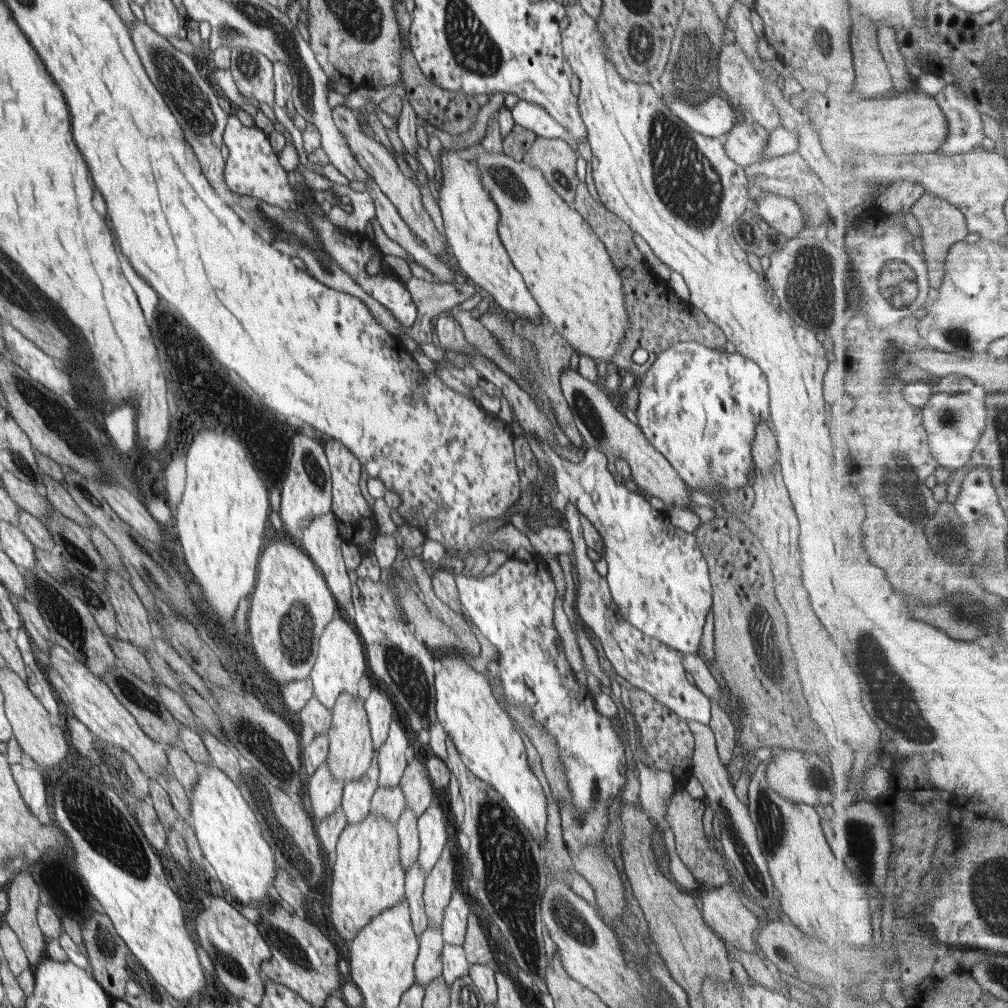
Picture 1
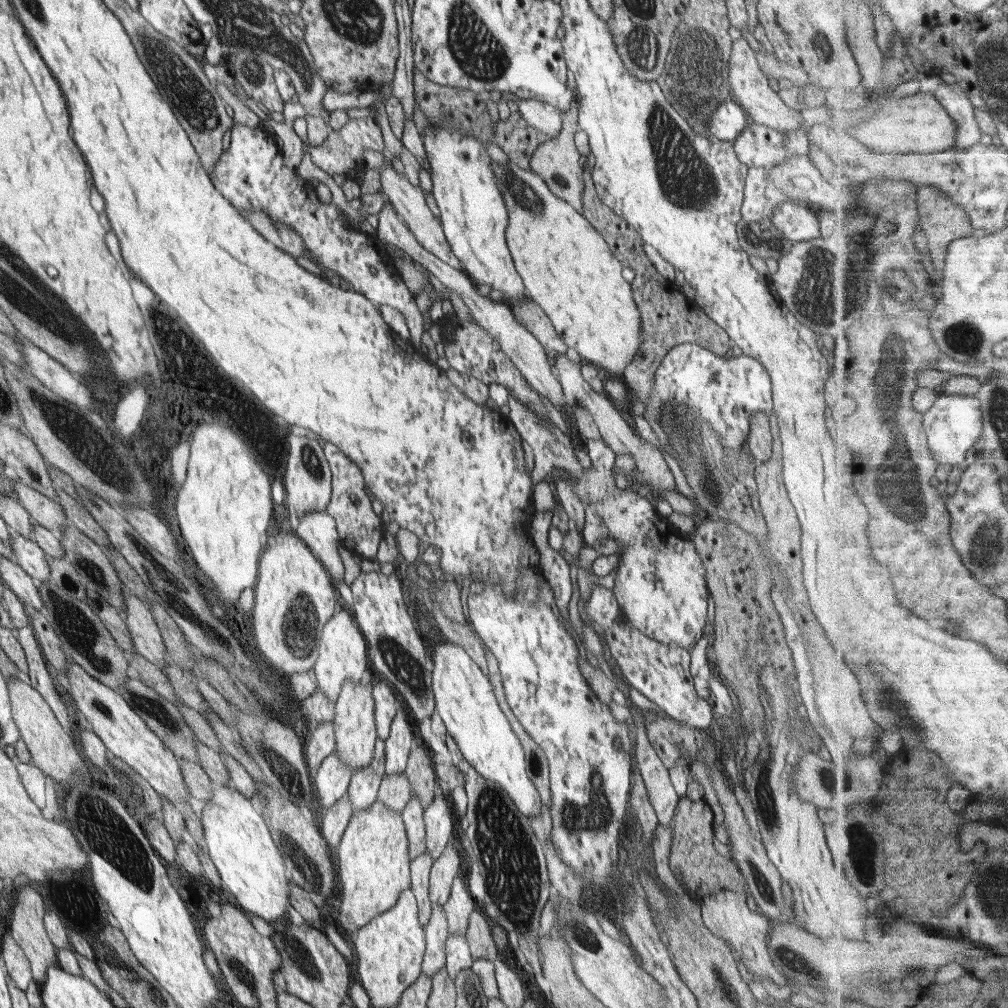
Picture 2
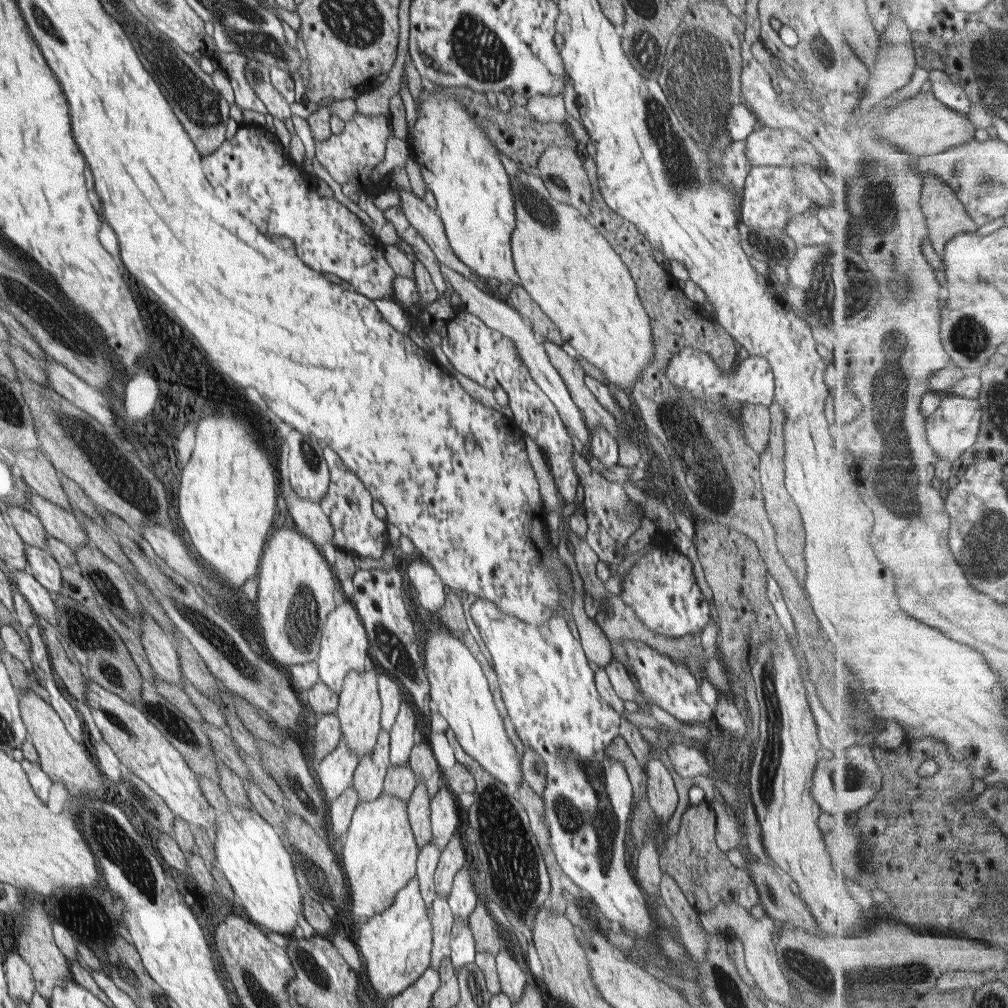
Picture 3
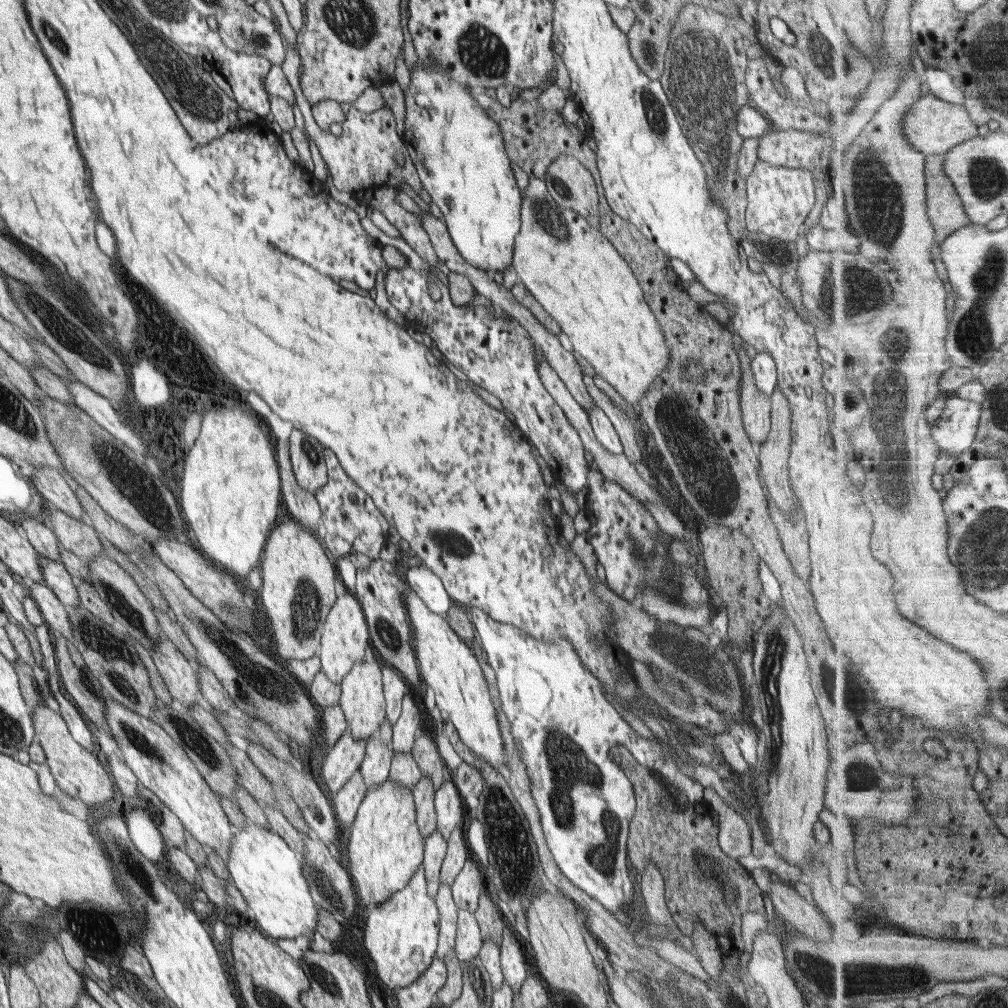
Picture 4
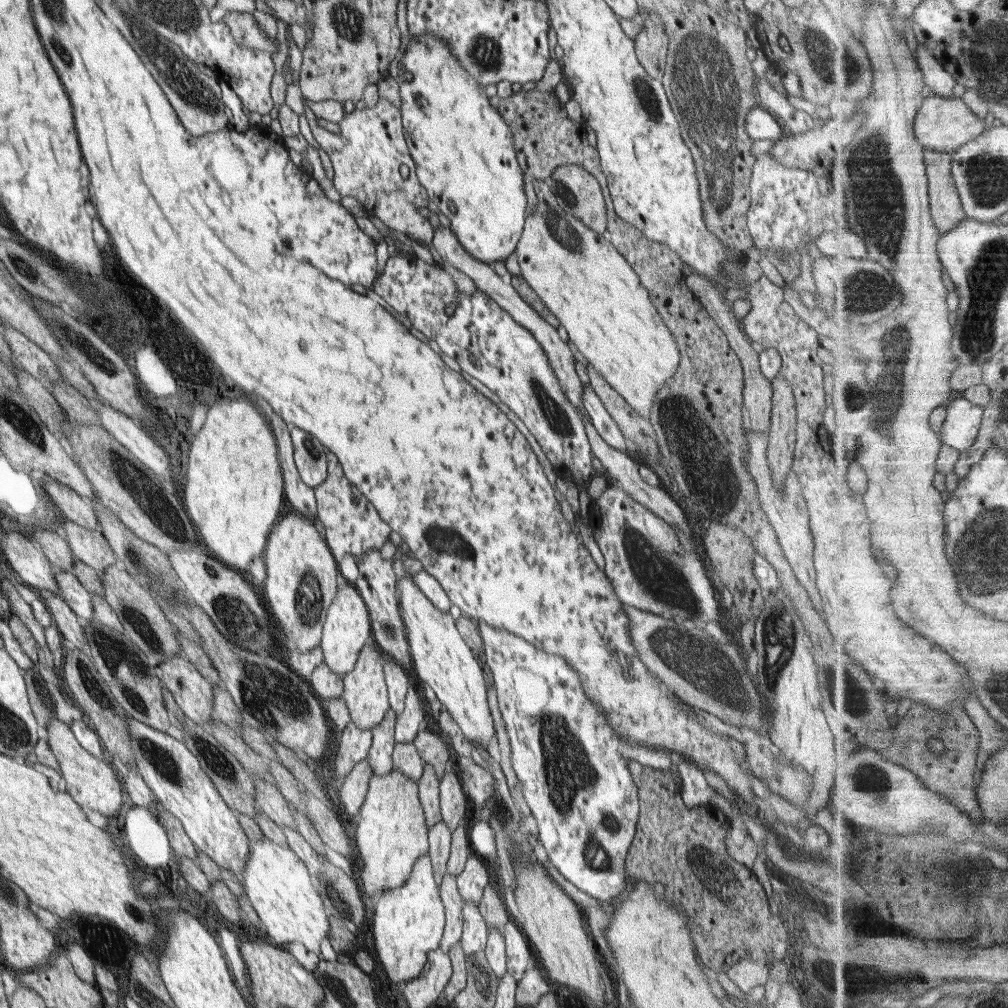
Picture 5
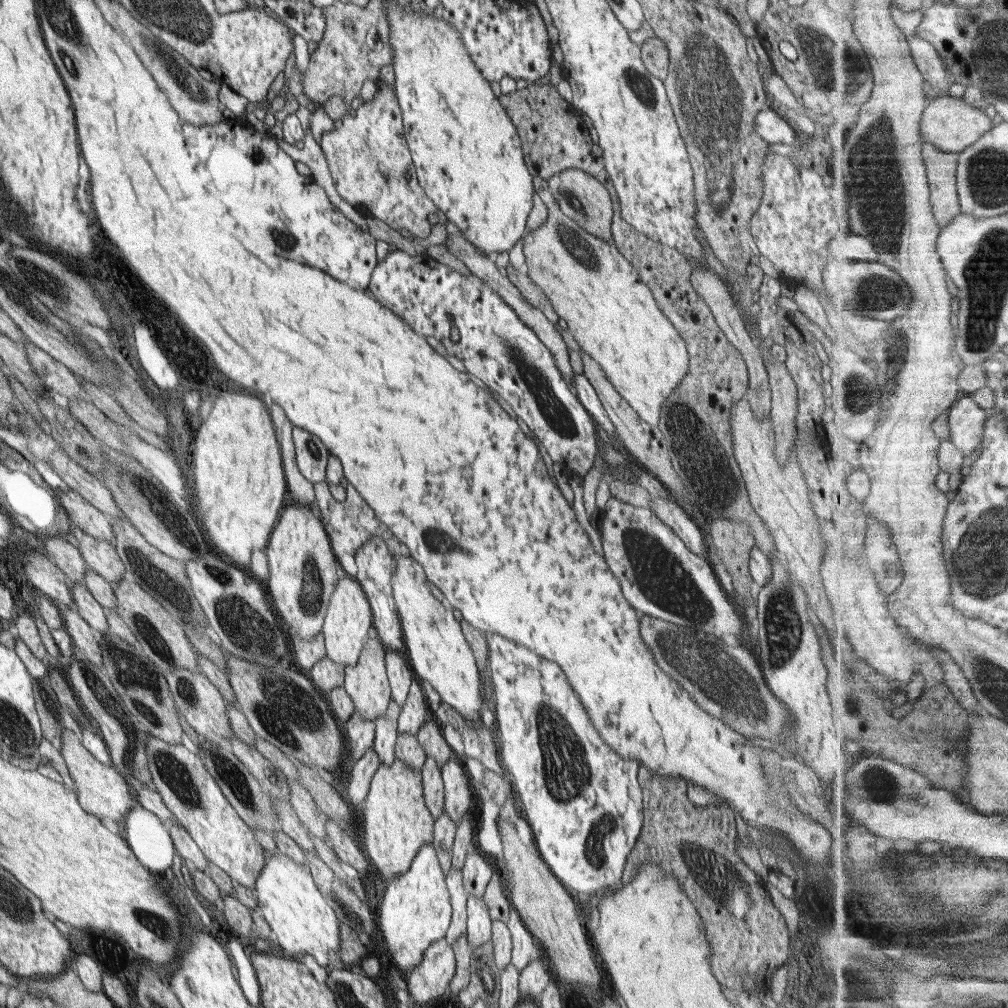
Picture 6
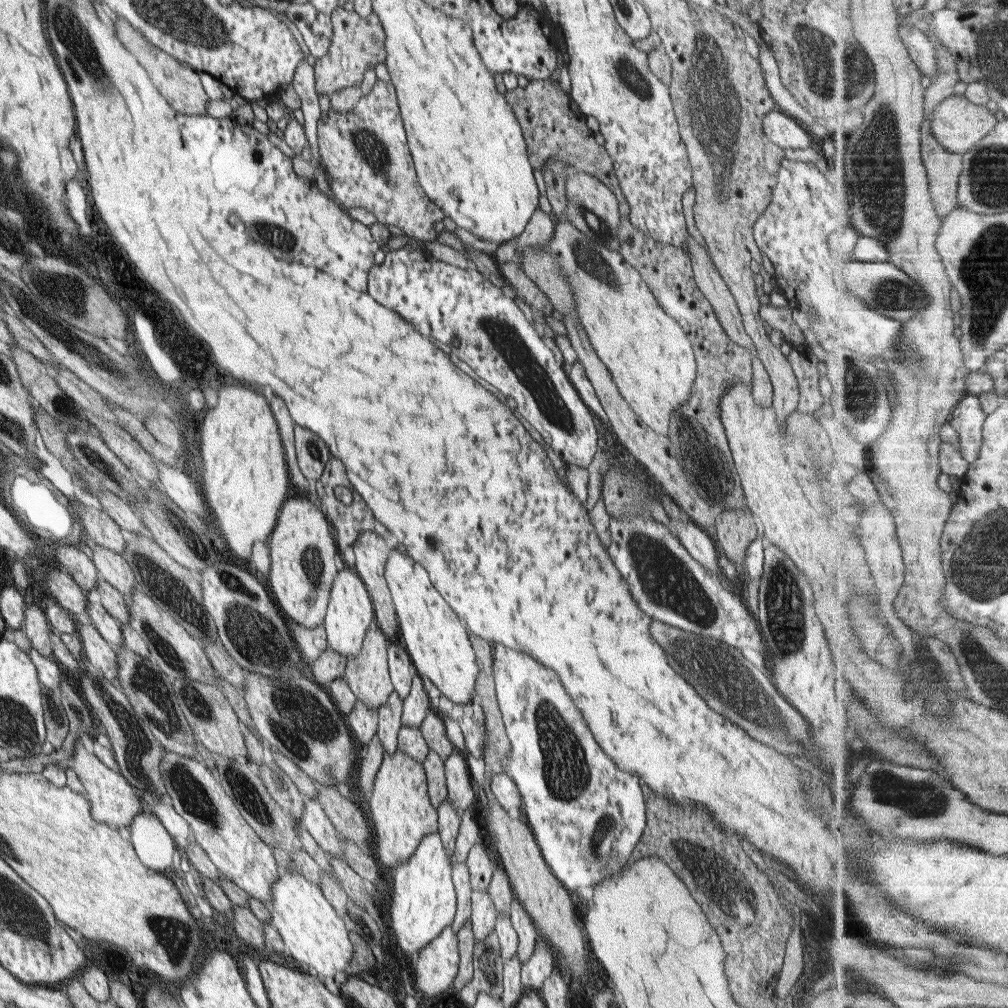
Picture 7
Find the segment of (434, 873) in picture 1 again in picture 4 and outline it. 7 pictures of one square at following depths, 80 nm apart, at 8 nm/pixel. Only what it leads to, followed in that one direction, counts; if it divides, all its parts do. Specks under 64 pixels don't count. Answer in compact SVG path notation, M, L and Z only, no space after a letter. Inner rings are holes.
M460 821L447 840L448 848L439 874L441 884L452 884L465 862L471 857L462 826L463 821Z

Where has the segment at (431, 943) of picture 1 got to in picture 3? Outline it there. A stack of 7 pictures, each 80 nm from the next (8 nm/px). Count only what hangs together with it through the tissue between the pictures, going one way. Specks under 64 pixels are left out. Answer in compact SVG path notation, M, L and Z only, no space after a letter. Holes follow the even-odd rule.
M438 895L433 900L431 907L431 921L433 932L433 943L431 952L432 970L441 965L442 960L451 954L450 939L455 916L448 904L447 896Z

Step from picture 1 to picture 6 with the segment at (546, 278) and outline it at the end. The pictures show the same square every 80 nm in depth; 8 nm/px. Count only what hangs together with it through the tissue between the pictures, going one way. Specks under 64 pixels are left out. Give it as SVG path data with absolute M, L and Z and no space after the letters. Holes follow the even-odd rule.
M544 188L536 192L548 207L548 220L524 237L524 256L530 278L544 291L553 309L567 322L579 346L596 361L622 398L639 417L658 427L665 400L679 387L689 371L686 341L673 322L660 312L652 291L640 278L633 264L610 242L591 235L560 211L552 194Z

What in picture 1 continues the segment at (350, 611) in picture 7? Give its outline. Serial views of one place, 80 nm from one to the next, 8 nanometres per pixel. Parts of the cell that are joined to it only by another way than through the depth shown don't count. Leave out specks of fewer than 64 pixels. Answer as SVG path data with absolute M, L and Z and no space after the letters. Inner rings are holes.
M339 611L324 628L317 646L317 658L309 674L309 678L314 683L313 696L323 702L324 706L332 712L332 708L342 692L356 696L358 682L366 674L367 658L353 624Z

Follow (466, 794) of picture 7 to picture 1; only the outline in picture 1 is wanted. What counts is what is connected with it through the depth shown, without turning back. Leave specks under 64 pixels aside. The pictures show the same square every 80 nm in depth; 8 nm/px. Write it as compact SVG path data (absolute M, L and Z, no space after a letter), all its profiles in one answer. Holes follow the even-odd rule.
M437 796L433 797L430 806L419 816L417 829L420 852L416 863L420 863L426 876L440 859L440 854L448 843L444 806Z

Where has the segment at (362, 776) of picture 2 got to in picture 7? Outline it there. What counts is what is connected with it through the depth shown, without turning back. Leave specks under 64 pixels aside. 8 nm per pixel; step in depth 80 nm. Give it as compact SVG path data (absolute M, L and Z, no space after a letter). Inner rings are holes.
M392 691L387 701L379 709L377 733L383 742L385 752L394 754L398 749L398 733L402 727L403 700Z

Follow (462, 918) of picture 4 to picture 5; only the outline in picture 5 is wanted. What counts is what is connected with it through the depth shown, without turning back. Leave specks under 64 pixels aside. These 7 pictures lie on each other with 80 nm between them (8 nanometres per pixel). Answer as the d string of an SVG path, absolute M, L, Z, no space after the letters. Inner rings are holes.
M466 901L463 905L463 931L460 942L468 958L485 950L489 929L478 904Z

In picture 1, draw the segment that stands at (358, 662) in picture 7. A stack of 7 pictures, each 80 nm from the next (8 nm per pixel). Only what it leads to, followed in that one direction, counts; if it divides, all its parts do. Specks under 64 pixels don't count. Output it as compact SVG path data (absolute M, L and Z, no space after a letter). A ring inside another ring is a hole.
M342 692L337 698L332 708L332 720L330 728L327 730L330 743L327 756L327 765L333 774L332 778L352 782L360 780L362 775L368 770L374 758L375 746L372 742L371 728L368 713L364 708L364 701L350 693Z

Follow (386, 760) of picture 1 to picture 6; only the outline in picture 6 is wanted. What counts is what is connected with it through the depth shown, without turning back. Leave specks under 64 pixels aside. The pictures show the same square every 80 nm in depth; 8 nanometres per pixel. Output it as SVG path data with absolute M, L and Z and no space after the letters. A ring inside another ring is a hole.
M412 681L407 699L401 706L398 717L398 732L412 733L416 735L419 728L428 719L427 697L422 693L420 686L416 681Z

